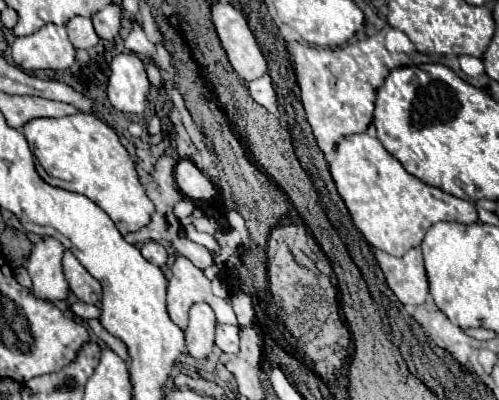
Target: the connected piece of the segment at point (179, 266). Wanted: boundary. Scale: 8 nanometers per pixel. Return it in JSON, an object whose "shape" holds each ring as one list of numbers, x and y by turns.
{"shape":[[177,256,171,272,173,276,167,286,167,312,183,331,188,325,189,308,195,302,211,304,217,318,223,318,225,324,237,324,233,308,225,300,213,296,211,282,191,260]]}

